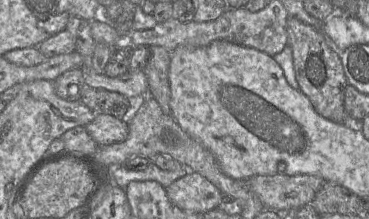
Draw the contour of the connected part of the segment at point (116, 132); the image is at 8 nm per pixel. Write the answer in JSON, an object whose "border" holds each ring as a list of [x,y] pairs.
{"border":[[[96,113],[95,118],[85,128],[99,147],[121,143],[129,133],[127,119],[118,119],[103,113]]]}

